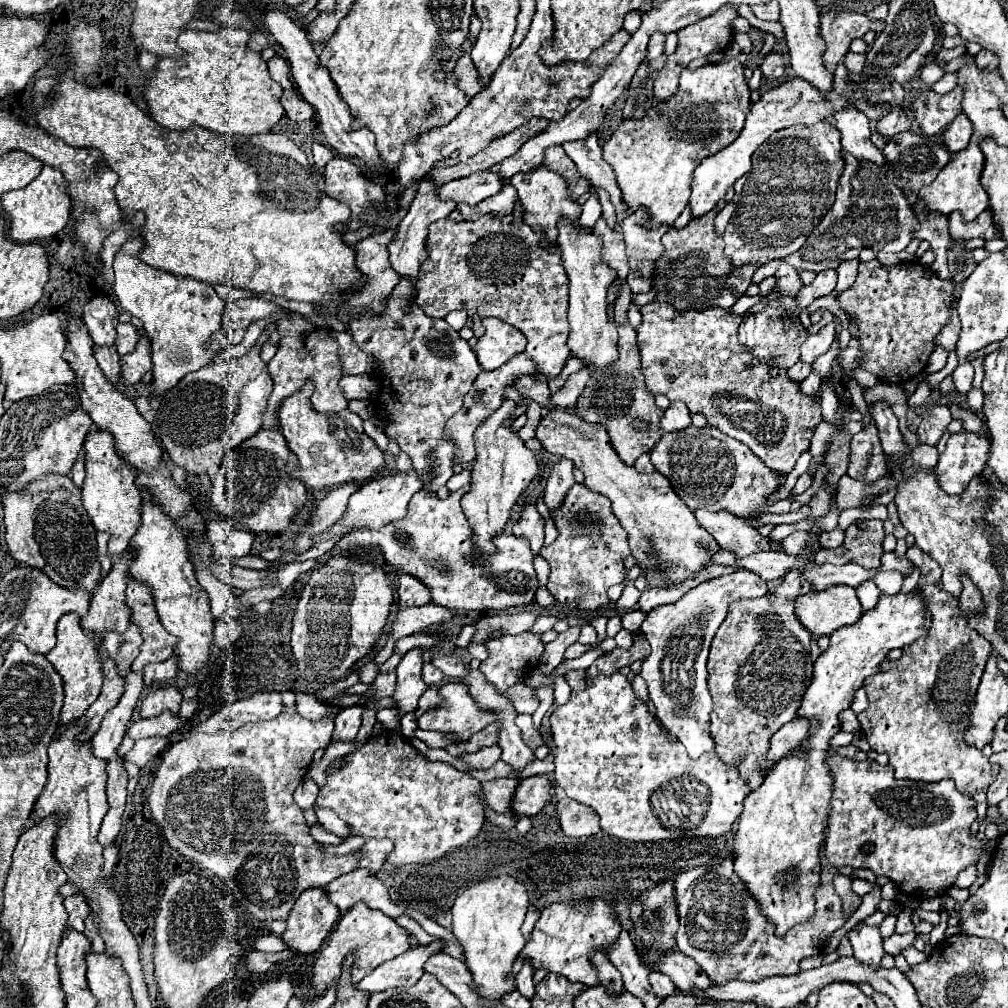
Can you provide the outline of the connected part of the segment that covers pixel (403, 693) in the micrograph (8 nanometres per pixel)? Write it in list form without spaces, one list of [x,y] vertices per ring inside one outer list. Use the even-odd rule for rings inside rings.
[[[423,648],[409,650],[397,666],[397,688],[391,698],[395,700],[399,718],[403,718],[407,712],[415,712],[421,694],[429,688],[429,684],[425,684],[421,678],[421,652]]]

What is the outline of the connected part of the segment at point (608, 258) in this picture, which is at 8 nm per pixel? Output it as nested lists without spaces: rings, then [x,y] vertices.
[[[599,218],[593,226],[593,234],[601,238],[603,250],[601,250],[601,258],[603,262],[607,262],[621,280],[627,278],[629,274],[629,262],[625,256],[625,242],[623,242],[623,234],[615,232],[613,228],[607,226],[607,222],[603,218]]]

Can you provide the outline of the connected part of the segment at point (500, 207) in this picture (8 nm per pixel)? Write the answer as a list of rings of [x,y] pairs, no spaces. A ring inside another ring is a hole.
[[[507,184],[497,196],[487,198],[487,200],[483,200],[477,206],[459,206],[459,212],[461,212],[461,216],[465,220],[469,220],[469,218],[481,218],[485,214],[491,214],[491,216],[499,218],[499,216],[511,214],[515,202],[517,202],[517,194],[515,194],[513,186]]]

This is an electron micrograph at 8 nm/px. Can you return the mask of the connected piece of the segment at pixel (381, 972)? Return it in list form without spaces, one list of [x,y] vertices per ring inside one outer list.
[[[441,942],[407,950],[399,958],[393,958],[391,962],[385,962],[383,966],[379,966],[379,970],[373,970],[371,974],[367,974],[367,978],[363,978],[357,984],[357,988],[361,992],[375,994],[375,992],[385,992],[387,988],[393,988],[393,986],[403,986],[403,988],[413,986],[423,976],[423,962],[427,962],[427,958],[437,952],[441,952]]]

